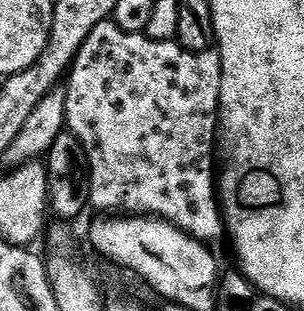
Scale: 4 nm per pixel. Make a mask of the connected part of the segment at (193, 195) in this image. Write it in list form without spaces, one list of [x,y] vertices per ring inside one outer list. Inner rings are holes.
[[[109,20],[98,24],[86,36],[78,56],[66,75],[66,126],[74,137],[86,148],[90,168],[92,169],[92,200],[93,207],[98,206],[102,212],[135,212],[140,216],[155,216],[171,222],[179,230],[198,238],[205,244],[212,244],[215,238],[224,238],[224,220],[218,201],[218,158],[212,153],[218,150],[218,115],[220,112],[220,93],[222,92],[222,64],[220,55],[216,52],[207,54],[192,54],[182,49],[180,43],[155,42],[148,35],[131,34],[118,28],[115,22]]]

